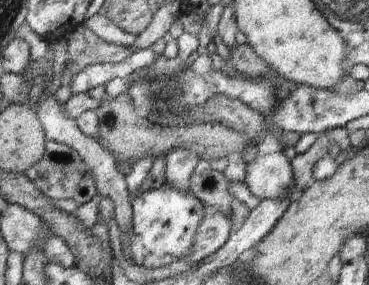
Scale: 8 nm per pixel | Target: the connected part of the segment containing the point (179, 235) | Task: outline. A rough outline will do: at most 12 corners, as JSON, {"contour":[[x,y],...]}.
{"contour":[[164,184],[132,200],[132,258],[182,259],[202,202]]}

